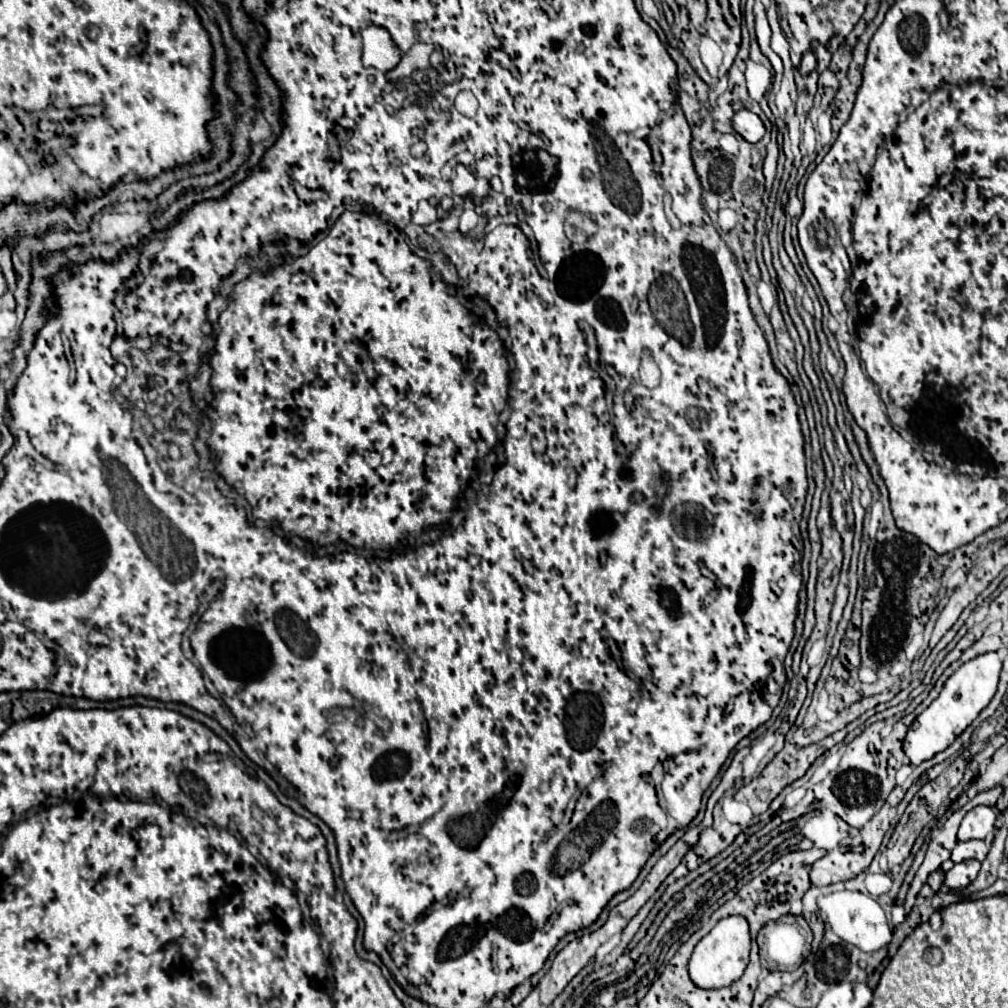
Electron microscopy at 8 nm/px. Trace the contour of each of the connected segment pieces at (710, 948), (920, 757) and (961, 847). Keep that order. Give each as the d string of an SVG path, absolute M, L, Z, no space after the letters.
M743 915L725 917L695 945L695 951L689 961L689 975L695 981L695 985L703 989L717 989L731 985L743 975L749 963L749 951L751 951L751 933L747 919Z
M997 653L979 655L967 663L963 663L943 685L939 697L913 721L907 737L903 741L903 751L913 765L921 765L931 759L935 753L945 751L969 725L971 721L989 705L993 695L997 693L1001 673L1001 659Z
M977 839L965 841L965 843L959 841L959 843L955 845L953 853L951 853L951 861L953 861L953 863L961 863L961 861L965 861L965 859L983 861L983 859L987 857L987 853L989 853L989 849L987 849L987 845L985 845L983 841L977 841Z

